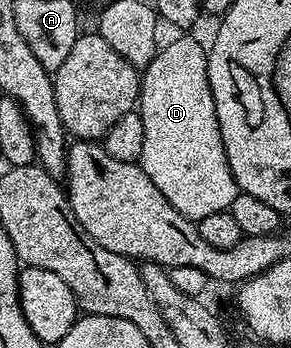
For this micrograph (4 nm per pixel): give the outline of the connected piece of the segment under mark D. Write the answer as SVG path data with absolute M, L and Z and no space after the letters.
M181 34L178 40L173 40L169 45L162 47L153 55L153 60L149 63L139 76L139 111L143 118L143 154L140 158L141 169L147 174L147 178L151 178L151 182L155 182L155 186L159 186L159 190L163 194L163 198L167 198L167 202L171 202L171 206L175 206L175 210L179 210L179 214L183 214L191 221L202 220L207 218L207 214L219 214L226 211L231 206L231 202L235 202L239 191L235 178L231 174L231 166L227 162L227 154L223 150L223 138L219 134L219 118L215 114L215 98L211 94L211 82L207 74L207 66L209 65L209 57L206 50L199 46L198 42L189 34Z

